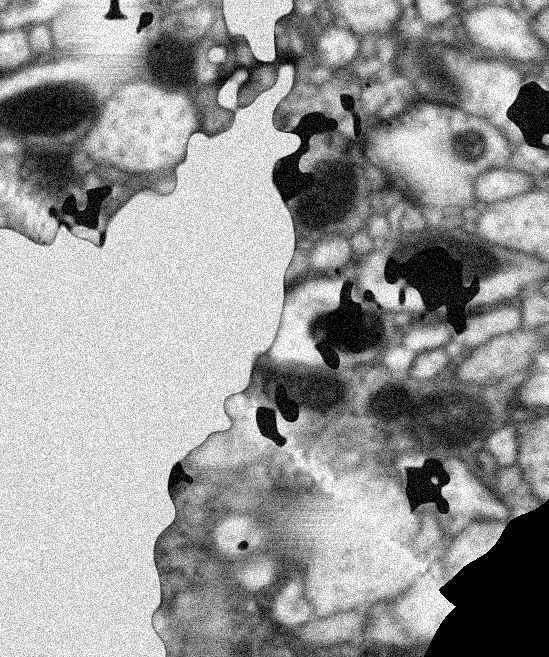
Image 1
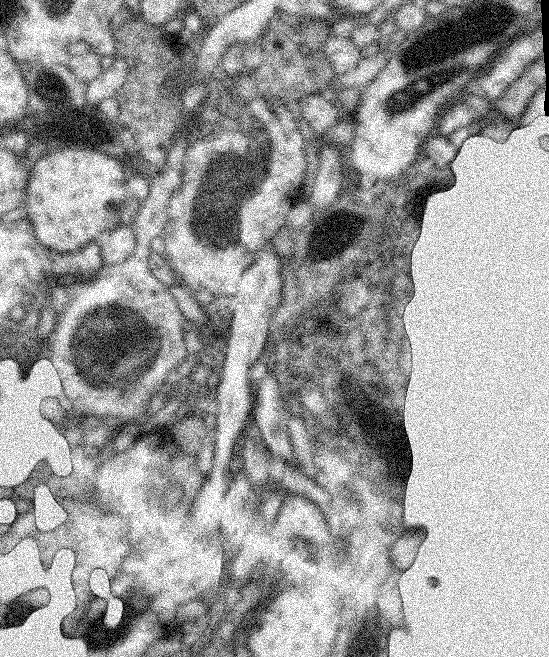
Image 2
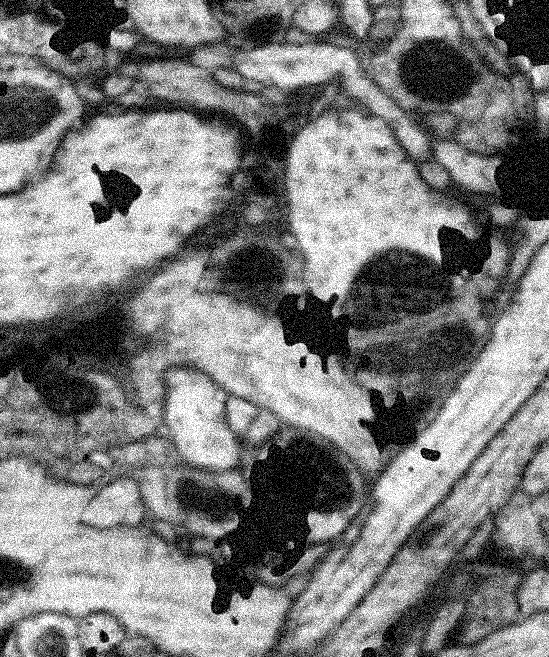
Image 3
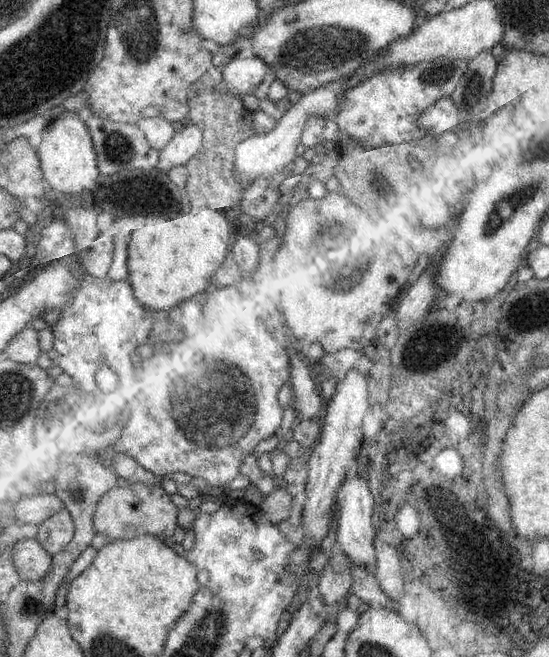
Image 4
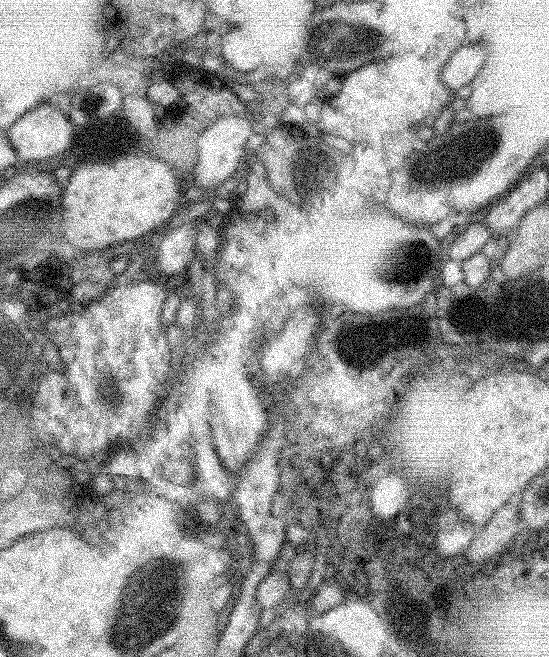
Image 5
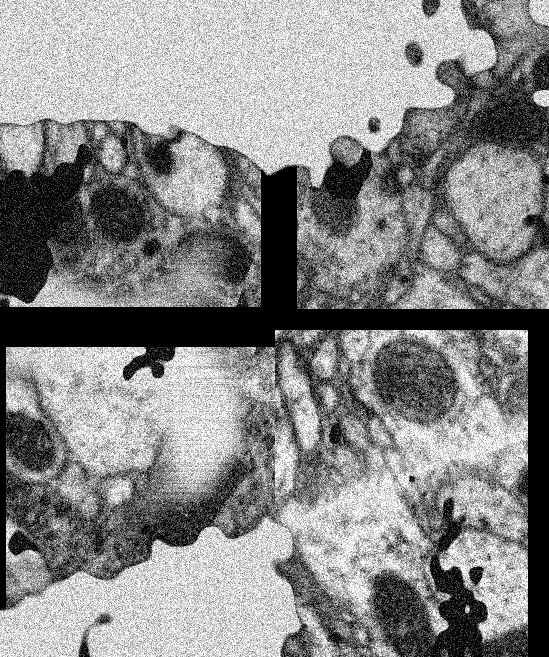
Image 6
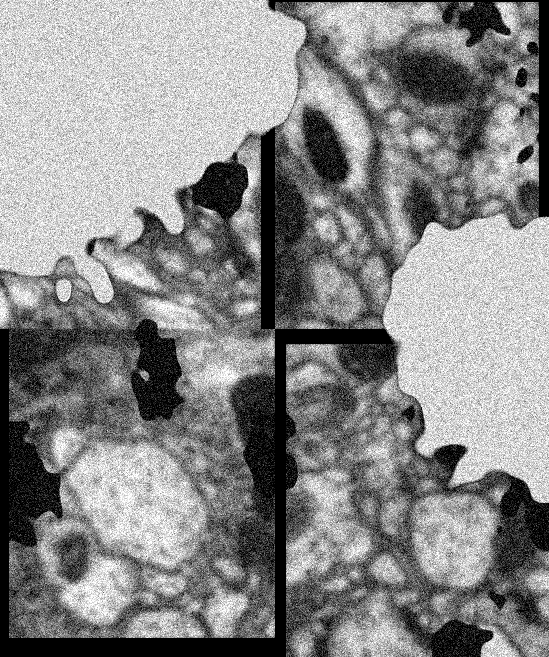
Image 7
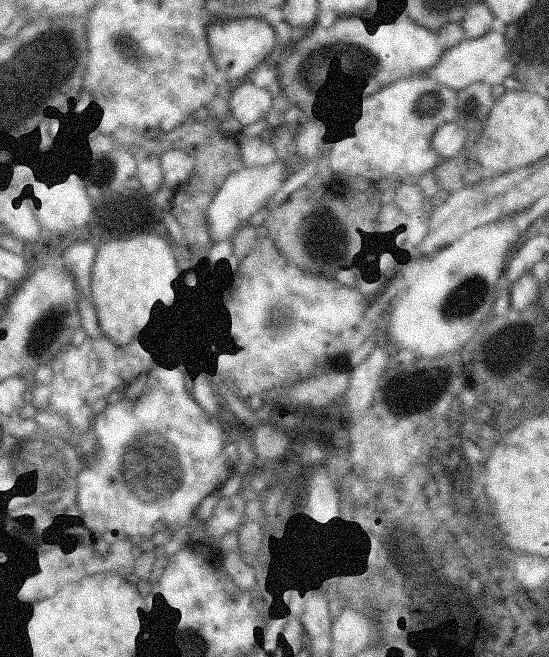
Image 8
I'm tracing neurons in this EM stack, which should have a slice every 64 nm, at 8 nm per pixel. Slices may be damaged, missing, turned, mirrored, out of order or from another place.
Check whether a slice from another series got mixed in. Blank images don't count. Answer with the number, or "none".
3

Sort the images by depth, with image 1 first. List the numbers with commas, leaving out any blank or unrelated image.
1, 5, 7, 8, 6, 4, 2

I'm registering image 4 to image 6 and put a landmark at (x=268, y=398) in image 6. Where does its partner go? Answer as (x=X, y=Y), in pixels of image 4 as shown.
(x=401, y=423)

